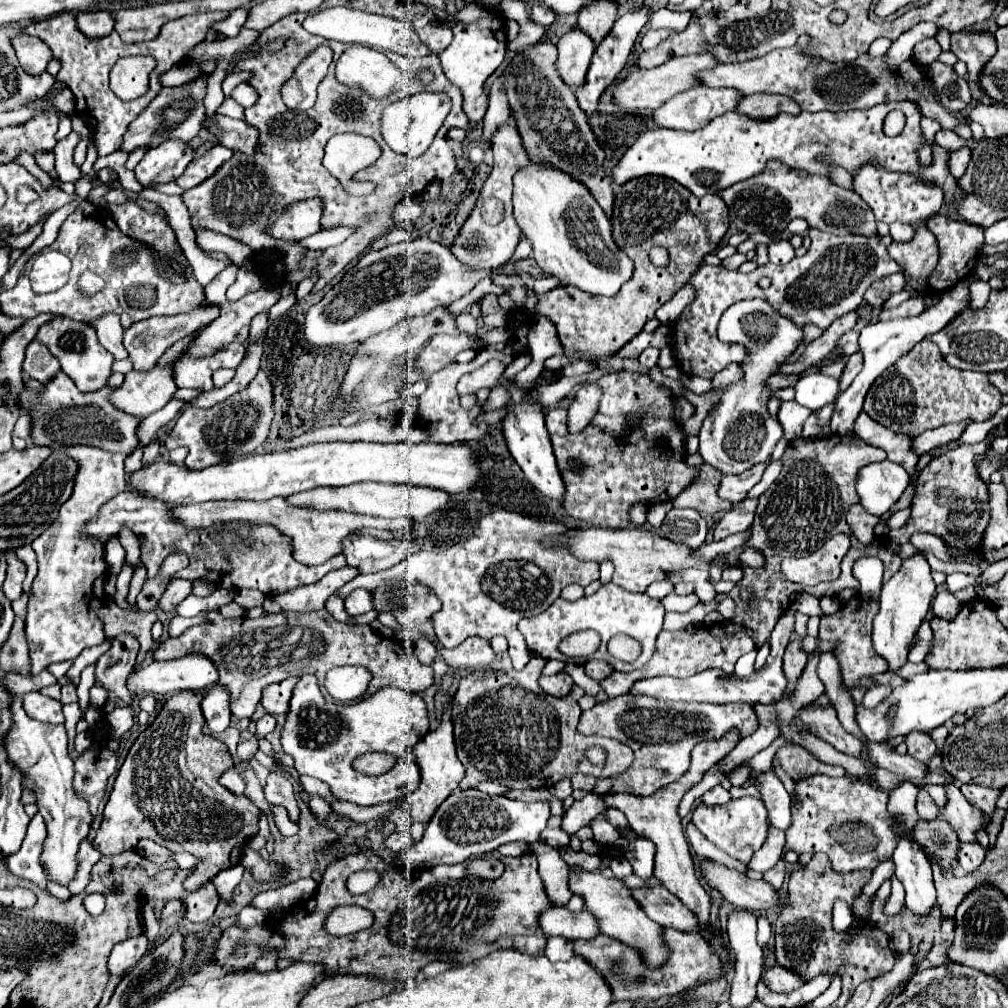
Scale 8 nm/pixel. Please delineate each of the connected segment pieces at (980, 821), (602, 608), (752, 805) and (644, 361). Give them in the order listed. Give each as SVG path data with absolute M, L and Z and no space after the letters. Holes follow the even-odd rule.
M956 783L946 785L946 793L948 793L948 805L940 813L940 819L948 821L954 827L954 831L958 833L962 843L974 843L976 841L976 833L980 829L988 827L992 815L980 813L980 809L974 809L962 797L960 789L956 787Z
M609 582L598 589L594 595L582 597L580 601L574 601L574 603L564 601L564 599L556 599L548 607L548 611L544 611L544 613L540 613L536 617L530 617L530 619L522 619L518 623L518 629L524 635L528 647L530 647L530 651L534 655L538 655L542 659L558 659L562 663L574 663L574 659L564 657L558 651L558 643L564 637L568 637L570 633L584 631L584 629L594 629L594 631L598 631L602 635L600 649L596 651L594 657L612 661L614 669L618 669L618 671L632 671L632 669L640 669L652 657L656 635L662 631L662 619L664 619L664 607L662 607L662 603L658 599L652 599L646 593L628 593L622 587ZM618 633L626 633L626 635L634 637L642 645L642 653L638 655L638 659L634 663L624 663L624 661L618 661L618 659L608 655L606 643L610 641L610 637L614 637Z
M754 797L736 799L724 807L720 807L720 805L716 805L716 807L698 805L692 811L692 823L708 841L712 841L716 847L726 851L728 855L740 859L742 863L748 863L752 859L754 851L758 851L762 847L762 843L768 837L768 825L770 825L764 803L760 799L754 799Z
M649 347L640 354L638 361L641 365L647 366L648 369L651 369L657 365L659 355L660 350L658 348Z

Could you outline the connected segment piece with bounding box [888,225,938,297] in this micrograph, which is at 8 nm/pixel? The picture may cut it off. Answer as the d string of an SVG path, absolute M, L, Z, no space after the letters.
M918 225L910 241L904 243L892 241L888 253L894 261L898 261L904 267L906 291L910 291L912 297L924 295L928 287L926 277L938 263L936 237L926 229L926 225Z

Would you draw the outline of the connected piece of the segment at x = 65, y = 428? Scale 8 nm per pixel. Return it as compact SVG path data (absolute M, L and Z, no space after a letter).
M62 371L56 373L56 377L44 387L40 395L24 389L20 405L22 409L32 413L34 443L52 447L54 451L68 445L76 445L76 443L86 443L86 445L94 445L106 451L130 453L130 449L136 447L136 427L140 421L136 417L130 417L118 411L108 401L110 391L112 389L100 389L100 391L84 395L78 391L74 381L70 381L70 377Z

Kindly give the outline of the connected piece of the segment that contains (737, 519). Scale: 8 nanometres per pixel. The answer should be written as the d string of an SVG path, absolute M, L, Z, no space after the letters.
M744 499L736 509L728 511L714 529L714 541L720 541L720 539L726 539L728 535L750 529L756 505L758 505L758 499Z

